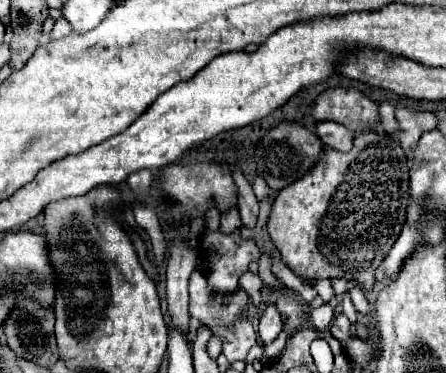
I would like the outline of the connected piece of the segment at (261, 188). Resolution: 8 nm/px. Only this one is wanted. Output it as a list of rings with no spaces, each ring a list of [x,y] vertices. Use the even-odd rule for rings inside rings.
[[[256,176],[256,178],[254,178],[252,188],[254,188],[254,194],[256,194],[256,198],[258,198],[258,200],[266,200],[268,196],[272,196],[272,194],[274,194],[274,192],[268,188],[268,184],[266,184],[260,176]]]

